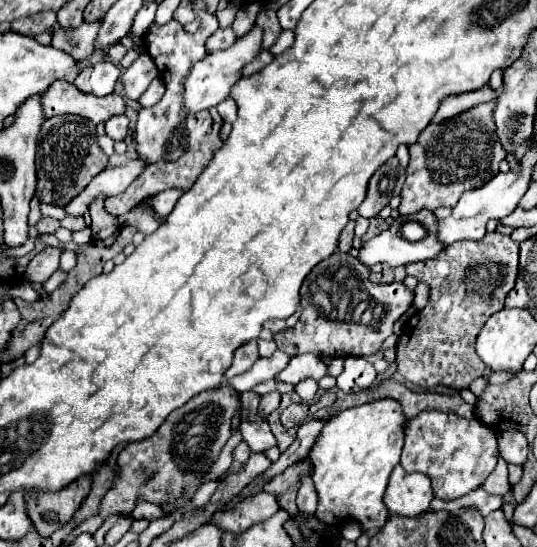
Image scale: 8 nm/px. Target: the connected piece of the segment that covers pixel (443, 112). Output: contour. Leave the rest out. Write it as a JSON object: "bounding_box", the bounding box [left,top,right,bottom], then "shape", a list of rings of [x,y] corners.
{"bounding_box":[434,84,500,122],"shape":[[[488,84],[478,88],[478,90],[472,90],[472,92],[464,92],[464,94],[452,94],[452,96],[446,96],[440,100],[440,106],[438,106],[438,112],[434,114],[434,122],[442,122],[442,118],[452,118],[452,114],[460,114],[460,110],[468,110],[480,102],[486,102],[486,100],[494,100],[498,98],[500,90],[492,90]]]}

